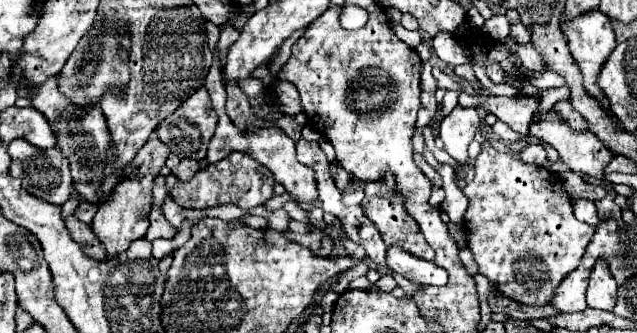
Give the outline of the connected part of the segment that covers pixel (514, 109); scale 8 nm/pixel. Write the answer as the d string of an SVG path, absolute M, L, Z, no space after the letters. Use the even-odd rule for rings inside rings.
M461 92L458 97L458 105L467 108L484 108L486 112L492 112L498 120L506 122L514 132L528 134L528 124L542 100L542 92L536 92L534 96L518 96L518 98L502 98L502 96L471 96Z

